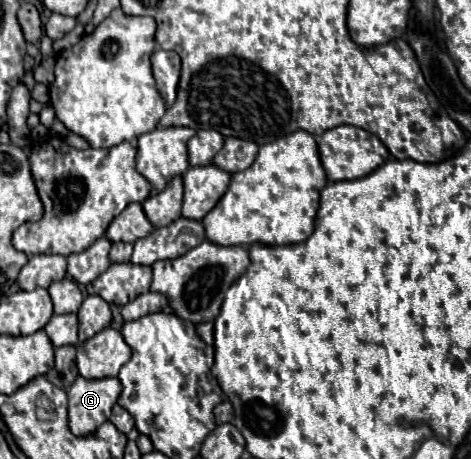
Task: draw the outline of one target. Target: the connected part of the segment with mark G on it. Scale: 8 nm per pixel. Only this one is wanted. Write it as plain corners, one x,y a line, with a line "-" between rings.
78,376
68,388
68,422
74,436
94,434
112,412
122,392
118,378
86,380

